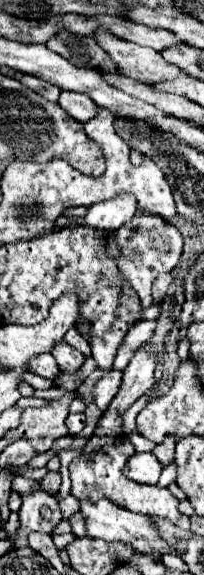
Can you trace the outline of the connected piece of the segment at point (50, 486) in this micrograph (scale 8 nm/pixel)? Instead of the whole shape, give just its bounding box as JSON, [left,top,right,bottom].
[41,471,61,495]

